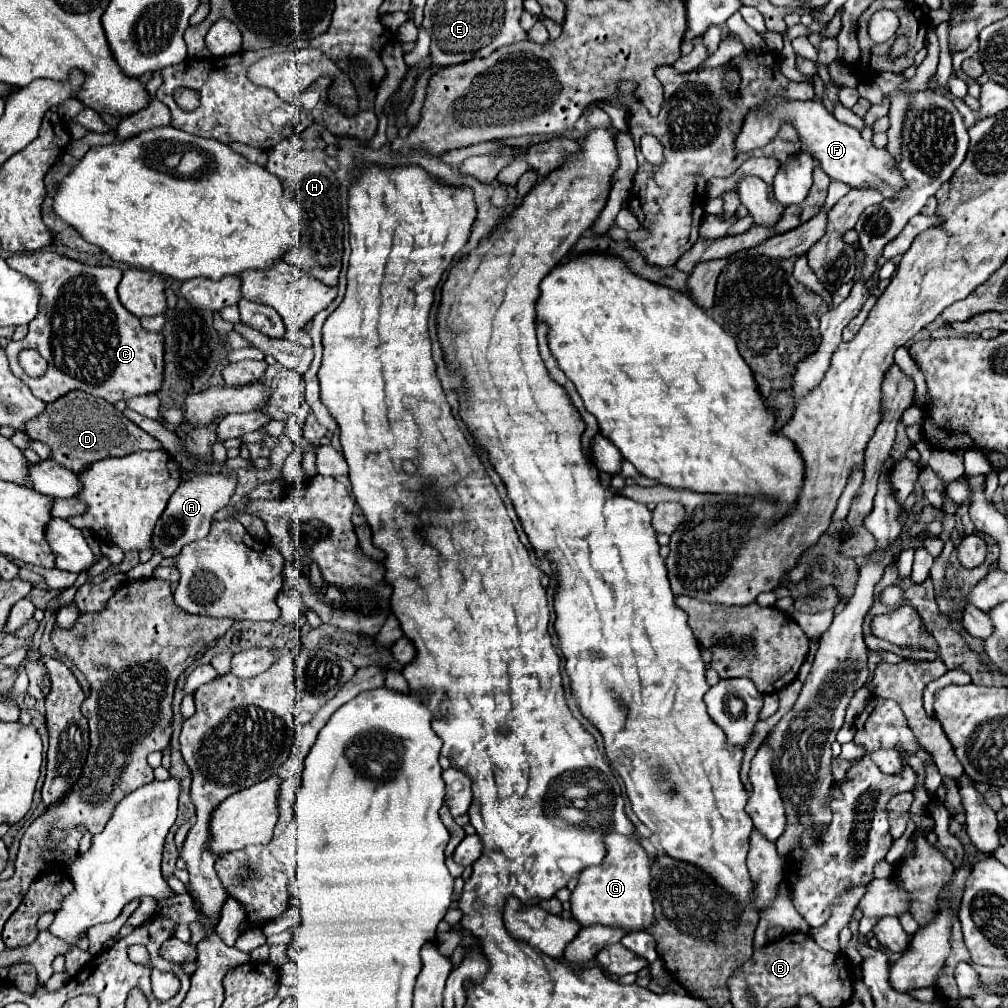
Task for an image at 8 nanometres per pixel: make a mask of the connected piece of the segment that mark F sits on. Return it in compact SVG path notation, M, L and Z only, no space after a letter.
M774 99L774 103L766 103L766 107L756 107L754 111L750 111L750 115L746 115L740 133L734 139L734 149L738 153L748 153L758 147L766 147L766 143L774 139L774 133L778 133L778 127L782 127L782 123L794 123L802 151L812 155L812 159L824 169L830 179L842 181L850 187L870 185L884 197L896 197L896 193L904 187L904 179L894 167L894 159L888 155L888 151L876 149L872 141L864 141L860 137L858 129L836 121L836 117L818 99L806 103L786 103L786 99Z

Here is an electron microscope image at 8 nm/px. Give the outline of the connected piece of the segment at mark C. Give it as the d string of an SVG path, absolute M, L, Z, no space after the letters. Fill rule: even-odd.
M46 249L12 255L6 263L32 279L40 289L38 315L30 321L28 335L6 347L10 371L30 387L32 395L50 403L72 389L82 389L116 403L120 399L156 393L160 389L164 361L162 335L144 331L140 319L122 307L116 295L122 277L118 267L92 267ZM36 347L48 361L48 371L40 379L30 379L20 369L16 357L22 349Z

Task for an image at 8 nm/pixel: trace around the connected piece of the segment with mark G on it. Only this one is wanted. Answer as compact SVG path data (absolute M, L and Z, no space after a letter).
M608 833L606 837L608 855L604 857L602 865L588 867L580 873L578 885L570 895L570 913L580 927L604 925L616 927L626 933L630 931L644 931L654 923L654 905L650 893L650 869L648 869L648 855L638 845L638 837Z

